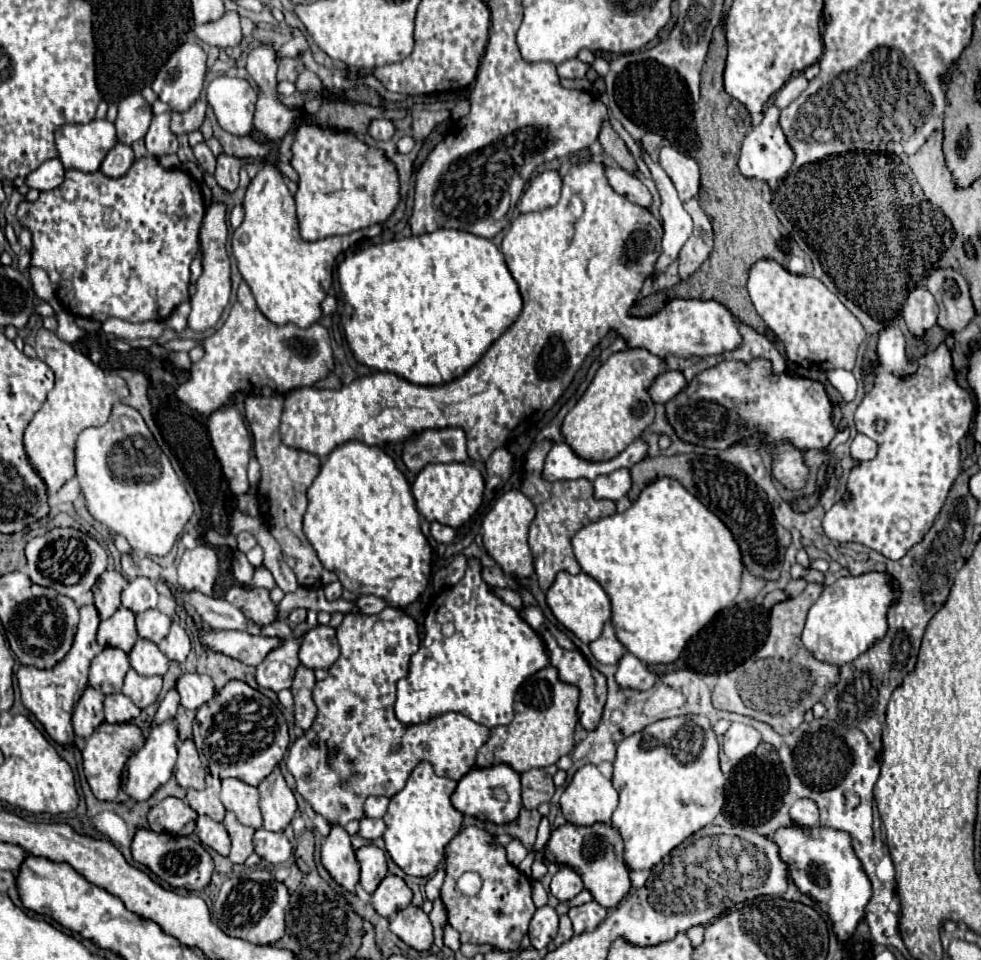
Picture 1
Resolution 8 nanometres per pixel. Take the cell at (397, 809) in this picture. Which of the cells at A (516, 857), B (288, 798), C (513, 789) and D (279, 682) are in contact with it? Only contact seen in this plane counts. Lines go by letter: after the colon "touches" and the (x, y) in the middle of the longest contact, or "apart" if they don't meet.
A: apart
B: apart
C: touches (452, 803)
D: apart

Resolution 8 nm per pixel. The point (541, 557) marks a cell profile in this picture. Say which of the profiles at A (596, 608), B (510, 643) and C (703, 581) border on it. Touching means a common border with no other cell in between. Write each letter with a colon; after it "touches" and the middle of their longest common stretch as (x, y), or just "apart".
A: touches (559, 572)
B: apart
C: touches (578, 530)

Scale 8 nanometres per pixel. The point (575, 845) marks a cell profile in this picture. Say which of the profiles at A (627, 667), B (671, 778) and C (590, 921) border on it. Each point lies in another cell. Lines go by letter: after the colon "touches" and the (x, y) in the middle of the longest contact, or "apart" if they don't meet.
A: apart
B: touches (622, 846)
C: touches (601, 905)

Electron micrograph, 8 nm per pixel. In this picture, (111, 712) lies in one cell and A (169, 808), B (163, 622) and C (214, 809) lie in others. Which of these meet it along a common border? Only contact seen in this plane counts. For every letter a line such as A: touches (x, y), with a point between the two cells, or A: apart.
A: apart
B: apart
C: apart

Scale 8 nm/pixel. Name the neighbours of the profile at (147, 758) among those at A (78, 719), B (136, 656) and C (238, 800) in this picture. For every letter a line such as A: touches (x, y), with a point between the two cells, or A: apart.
A: apart
B: apart
C: apart

